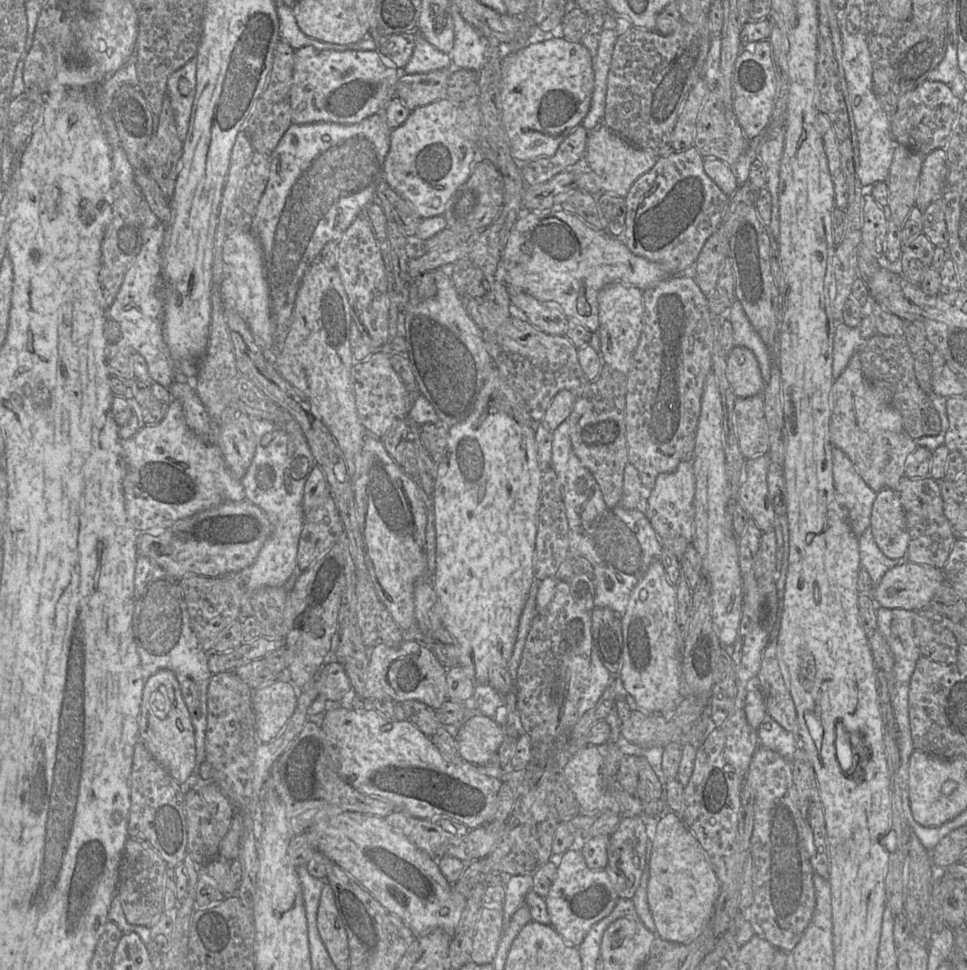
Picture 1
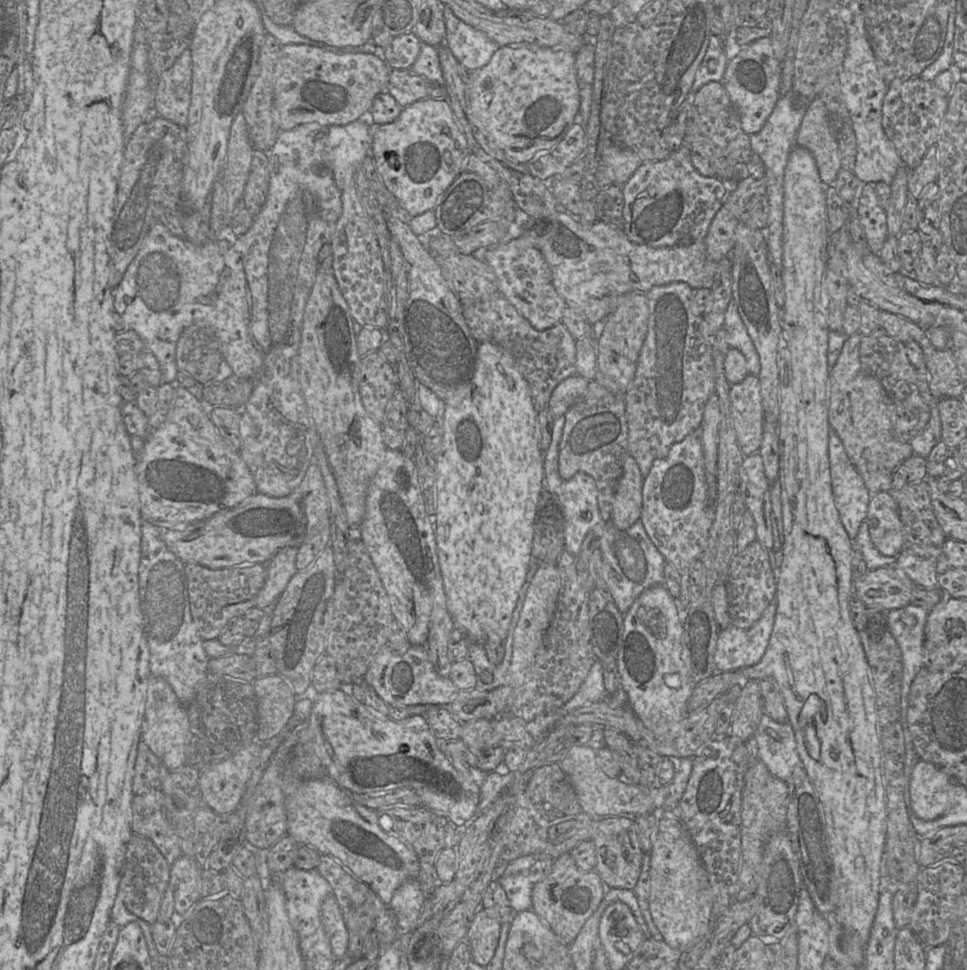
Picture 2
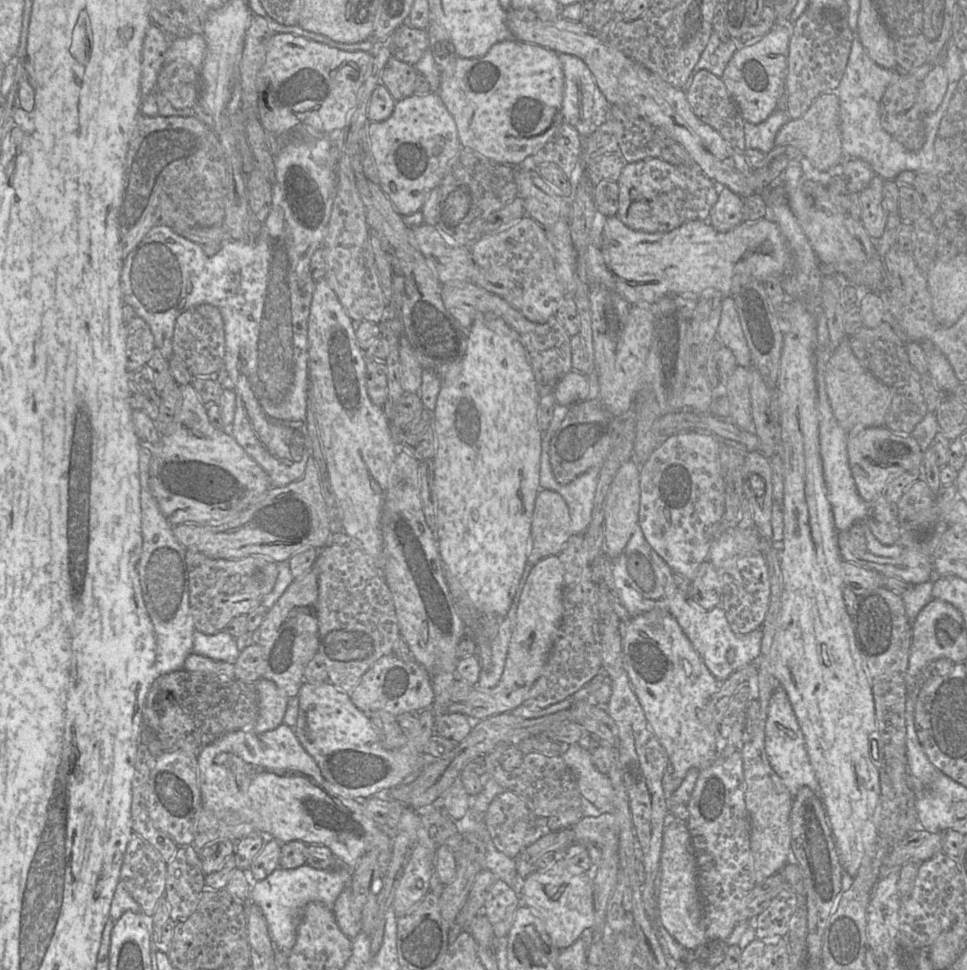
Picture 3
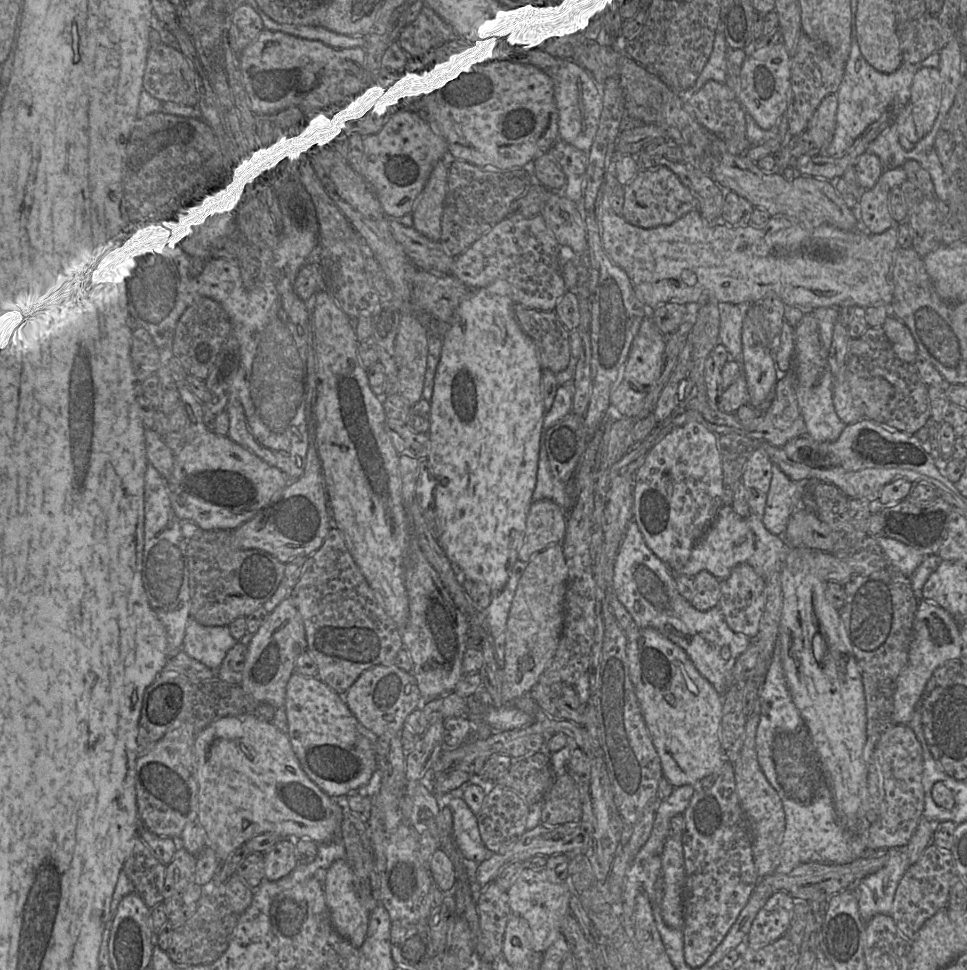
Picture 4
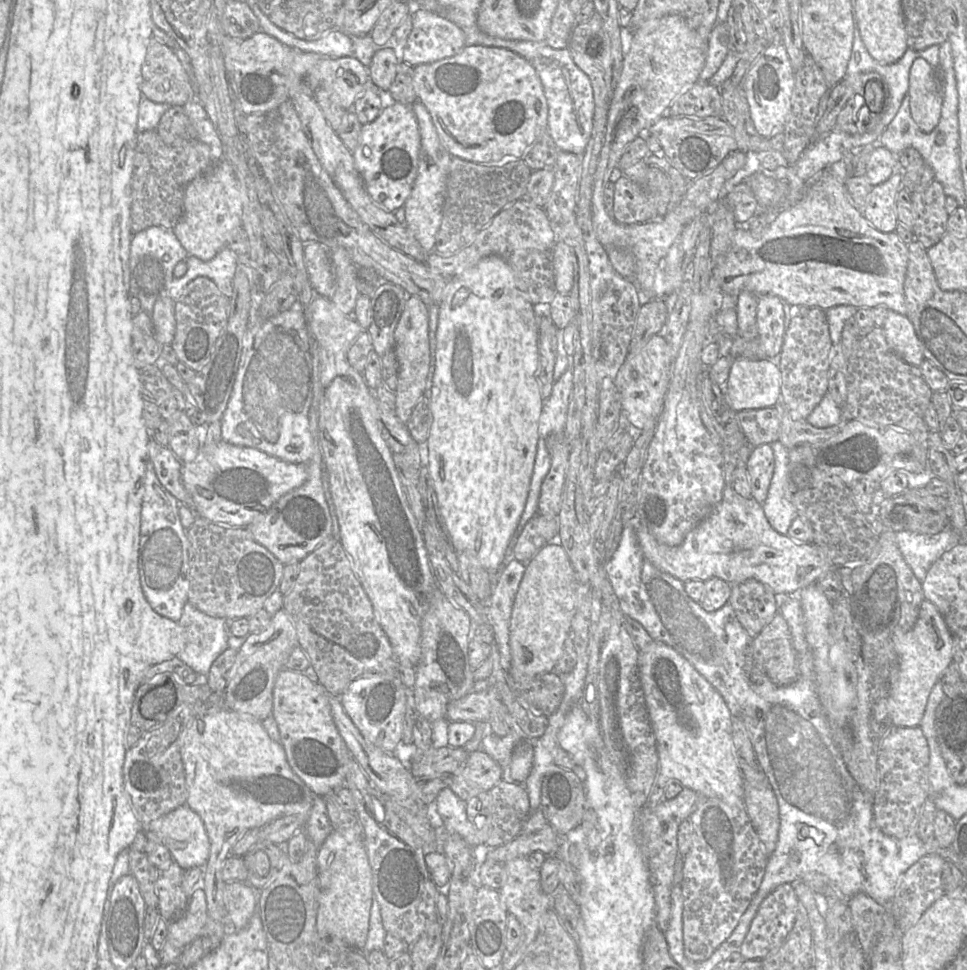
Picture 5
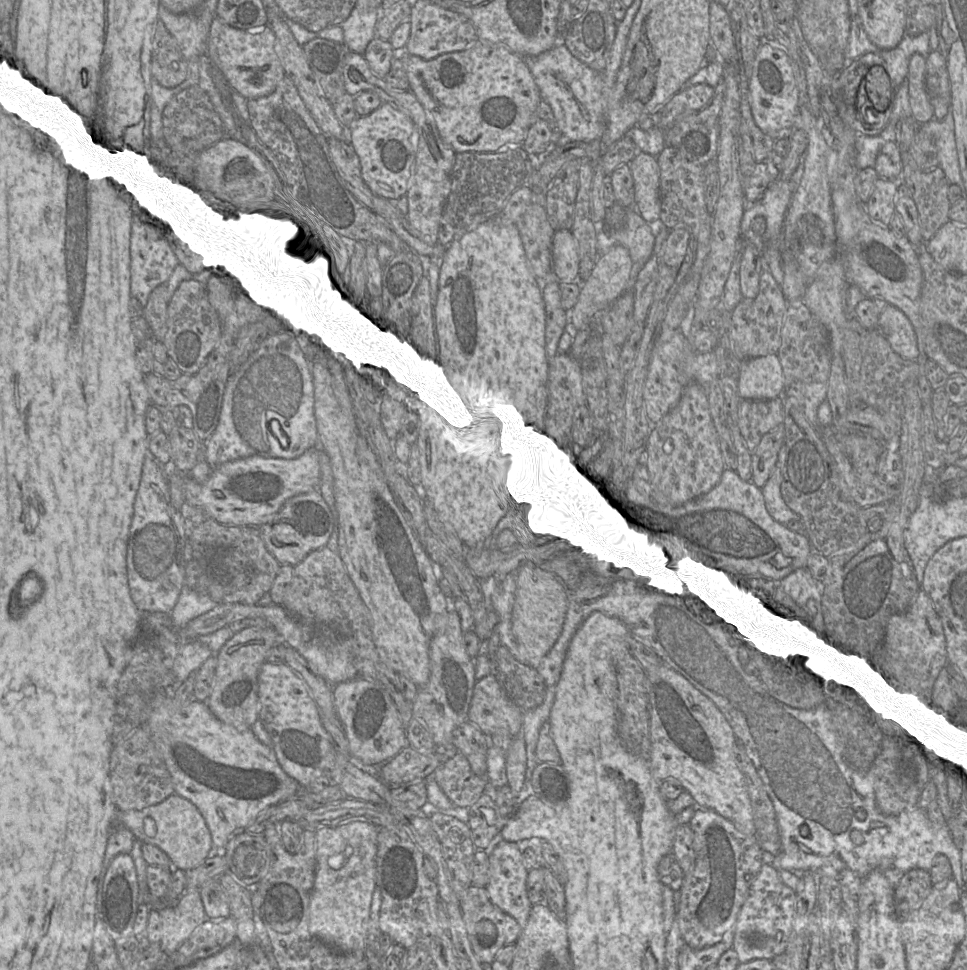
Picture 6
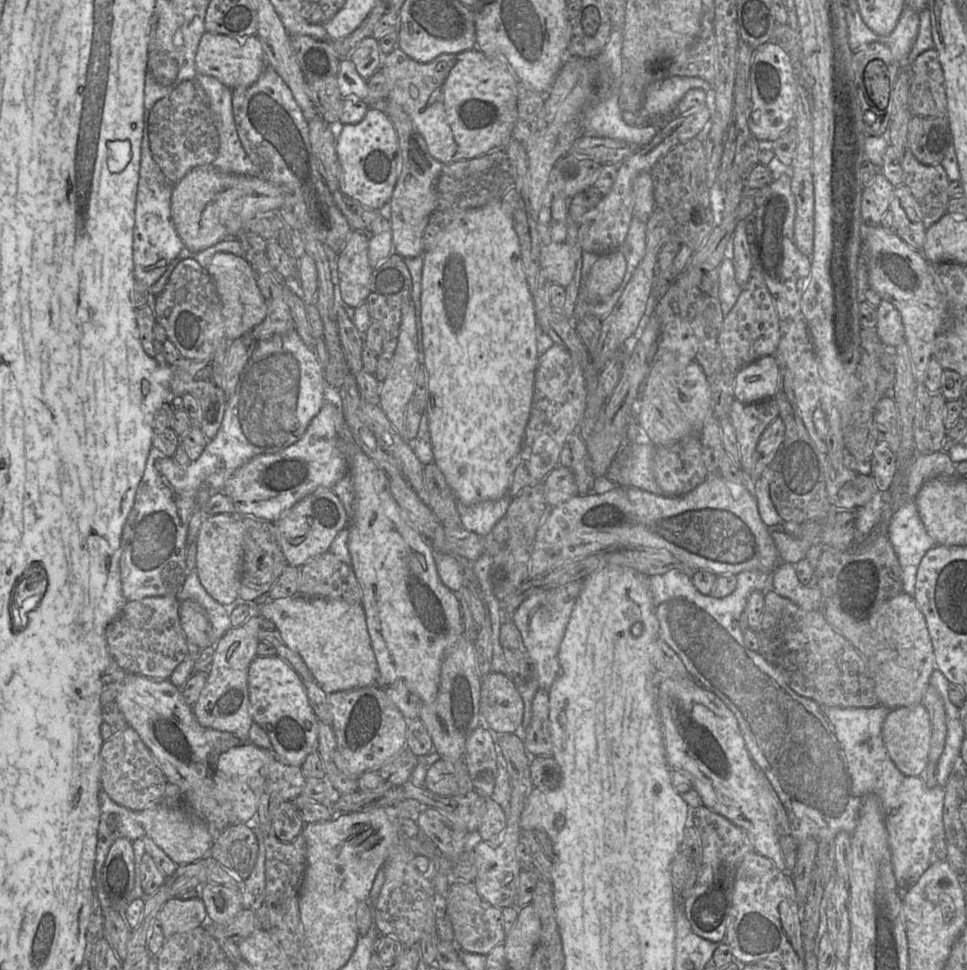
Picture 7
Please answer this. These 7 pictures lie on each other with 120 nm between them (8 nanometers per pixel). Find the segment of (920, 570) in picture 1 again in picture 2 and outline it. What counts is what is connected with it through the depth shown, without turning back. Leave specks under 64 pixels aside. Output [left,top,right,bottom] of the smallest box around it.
[853,567,915,611]

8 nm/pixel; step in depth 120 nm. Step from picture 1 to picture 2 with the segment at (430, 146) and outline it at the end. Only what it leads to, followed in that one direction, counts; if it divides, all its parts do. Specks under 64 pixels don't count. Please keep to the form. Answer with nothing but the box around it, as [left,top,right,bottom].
[371,98,472,217]

